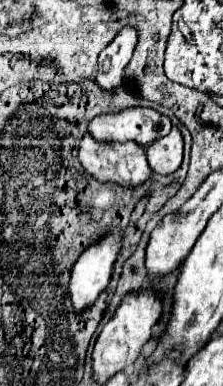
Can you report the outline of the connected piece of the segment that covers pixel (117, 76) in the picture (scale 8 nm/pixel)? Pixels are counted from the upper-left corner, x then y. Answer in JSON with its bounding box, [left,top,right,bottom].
[96,28,136,92]

